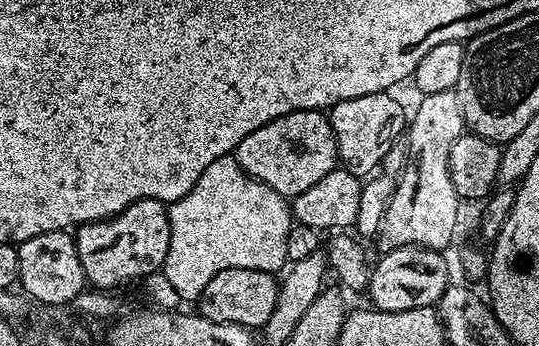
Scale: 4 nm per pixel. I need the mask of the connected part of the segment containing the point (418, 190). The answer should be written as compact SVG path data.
M456 90L421 95L418 100L407 123L409 143L404 144L405 165L397 176L395 193L387 205L383 221L379 221L375 236L381 253L407 245L444 252L457 231L459 200L455 185L451 185L449 157L451 145L455 145L455 141L467 131L463 109L459 109Z

